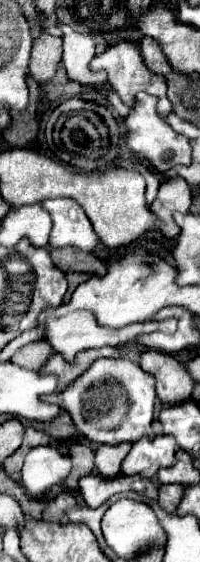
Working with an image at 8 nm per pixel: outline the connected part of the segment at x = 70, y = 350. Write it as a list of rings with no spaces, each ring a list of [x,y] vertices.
[[[74,311],[74,313],[66,313],[66,315],[48,315],[46,321],[46,331],[44,331],[44,341],[48,341],[48,345],[52,347],[54,353],[60,353],[66,361],[74,361],[74,355],[86,349],[100,349],[104,345],[122,345],[128,341],[134,341],[138,335],[142,333],[152,333],[156,329],[164,329],[164,323],[156,323],[156,321],[144,321],[144,323],[130,323],[126,327],[120,329],[108,329],[108,327],[100,327],[96,323],[96,317],[90,315],[88,311]]]

